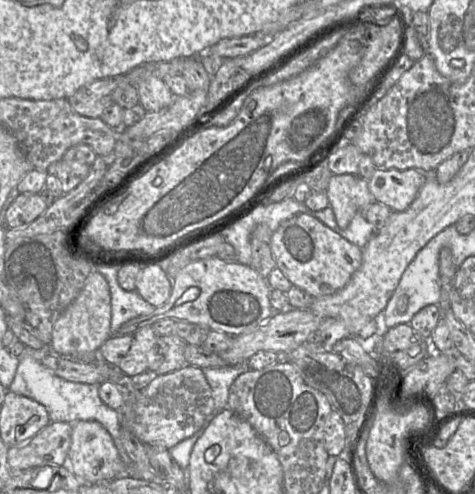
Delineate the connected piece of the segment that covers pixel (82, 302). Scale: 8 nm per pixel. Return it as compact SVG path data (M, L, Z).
M92 271L86 278L79 295L61 313L54 324L51 348L57 355L93 356L111 336L111 295L104 276Z

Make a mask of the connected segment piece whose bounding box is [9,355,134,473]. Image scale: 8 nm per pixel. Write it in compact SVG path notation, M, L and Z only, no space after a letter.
M30 355L19 356L19 365L9 391L42 404L51 422L74 424L77 421L97 421L111 435L119 456L128 473L134 472L134 462L128 456L121 441L121 426L117 410L109 408L99 397L99 385L70 382L57 376L52 370L43 366Z

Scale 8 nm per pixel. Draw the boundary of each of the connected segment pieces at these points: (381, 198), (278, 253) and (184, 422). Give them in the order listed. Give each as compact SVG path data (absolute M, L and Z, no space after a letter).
M376 168L368 180L369 190L377 202L388 206L392 211L403 212L407 210L418 195L428 176L432 173L423 173L416 169L398 170Z
M306 213L297 214L279 225L271 236L271 251L277 267L289 281L313 298L333 294L345 287L362 263L360 247Z
M187 365L174 372L158 375L149 385L138 391L132 433L145 445L170 449L193 436L213 411L212 390L203 369Z

